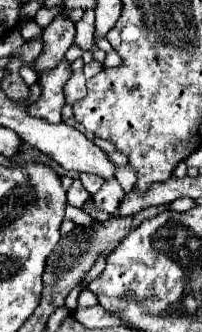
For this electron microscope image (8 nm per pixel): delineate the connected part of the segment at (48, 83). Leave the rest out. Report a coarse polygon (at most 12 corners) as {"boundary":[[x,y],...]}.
{"boundary":[[62,59],[38,73],[42,95],[26,107],[28,115],[60,123],[64,85],[72,69]]}

